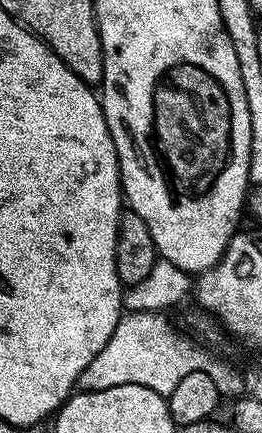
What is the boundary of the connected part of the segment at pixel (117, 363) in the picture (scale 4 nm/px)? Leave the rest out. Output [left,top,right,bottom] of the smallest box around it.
[78,312,245,398]

